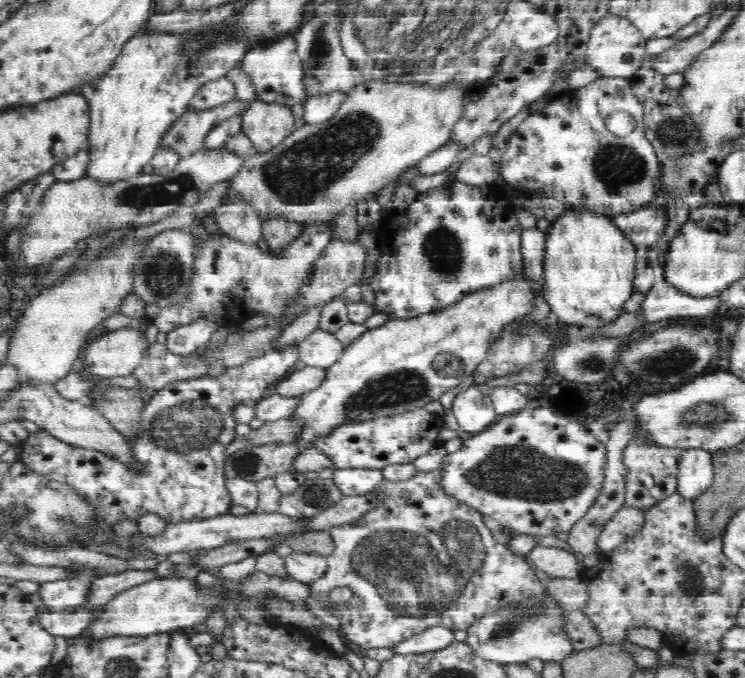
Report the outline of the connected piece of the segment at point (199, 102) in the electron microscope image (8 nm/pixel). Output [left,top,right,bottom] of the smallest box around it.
[189,76,236,109]

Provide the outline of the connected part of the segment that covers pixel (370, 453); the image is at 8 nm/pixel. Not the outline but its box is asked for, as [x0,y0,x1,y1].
[313,407,443,470]

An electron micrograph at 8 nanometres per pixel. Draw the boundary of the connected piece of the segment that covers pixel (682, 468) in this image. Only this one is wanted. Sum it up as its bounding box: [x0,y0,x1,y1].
[676,449,713,500]

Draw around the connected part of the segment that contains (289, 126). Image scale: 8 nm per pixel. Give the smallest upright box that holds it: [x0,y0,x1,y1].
[241,100,300,153]

